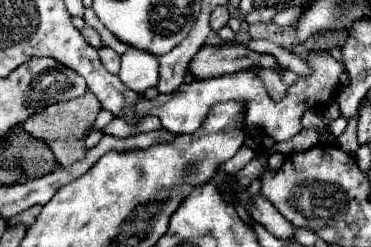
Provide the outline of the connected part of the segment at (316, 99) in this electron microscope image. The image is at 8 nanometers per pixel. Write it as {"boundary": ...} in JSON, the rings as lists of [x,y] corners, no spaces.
{"boundary":[[[310,52],[308,56],[308,66],[312,68],[312,76],[304,76],[298,80],[298,84],[290,86],[286,98],[282,102],[274,102],[262,80],[258,78],[258,68],[242,70],[240,74],[224,74],[218,78],[206,78],[206,80],[194,80],[194,82],[184,82],[178,90],[170,94],[158,94],[158,98],[148,100],[140,98],[136,102],[136,114],[142,116],[158,116],[162,122],[162,128],[172,132],[172,134],[190,134],[198,130],[198,124],[204,122],[210,106],[218,102],[228,102],[228,100],[240,100],[246,104],[246,128],[256,126],[264,130],[274,142],[284,142],[290,140],[294,134],[302,130],[300,118],[310,106],[326,106],[334,100],[334,92],[340,84],[340,76],[344,74],[344,68],[340,62],[336,62],[328,52]]]}

